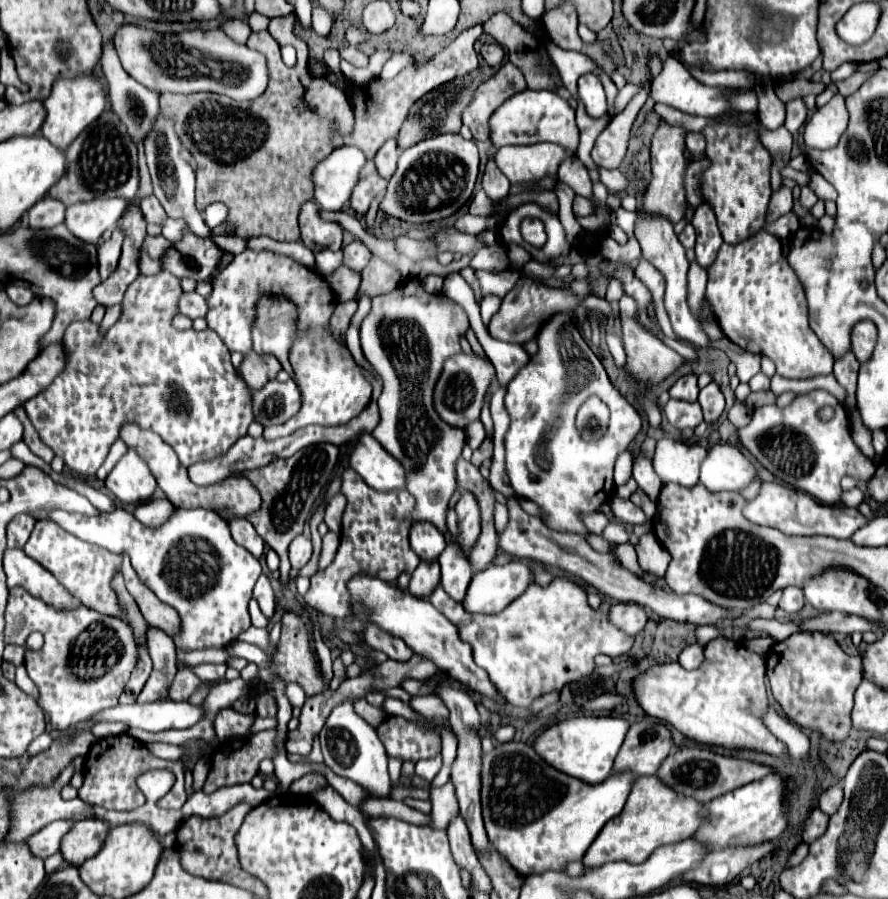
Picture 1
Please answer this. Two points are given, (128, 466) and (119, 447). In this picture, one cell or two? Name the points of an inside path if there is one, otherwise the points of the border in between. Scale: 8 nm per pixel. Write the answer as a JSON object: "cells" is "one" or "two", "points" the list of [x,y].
{"cells":"two","points":[[105,482],[114,466],[120,461],[120,458],[127,454],[128,448]]}

